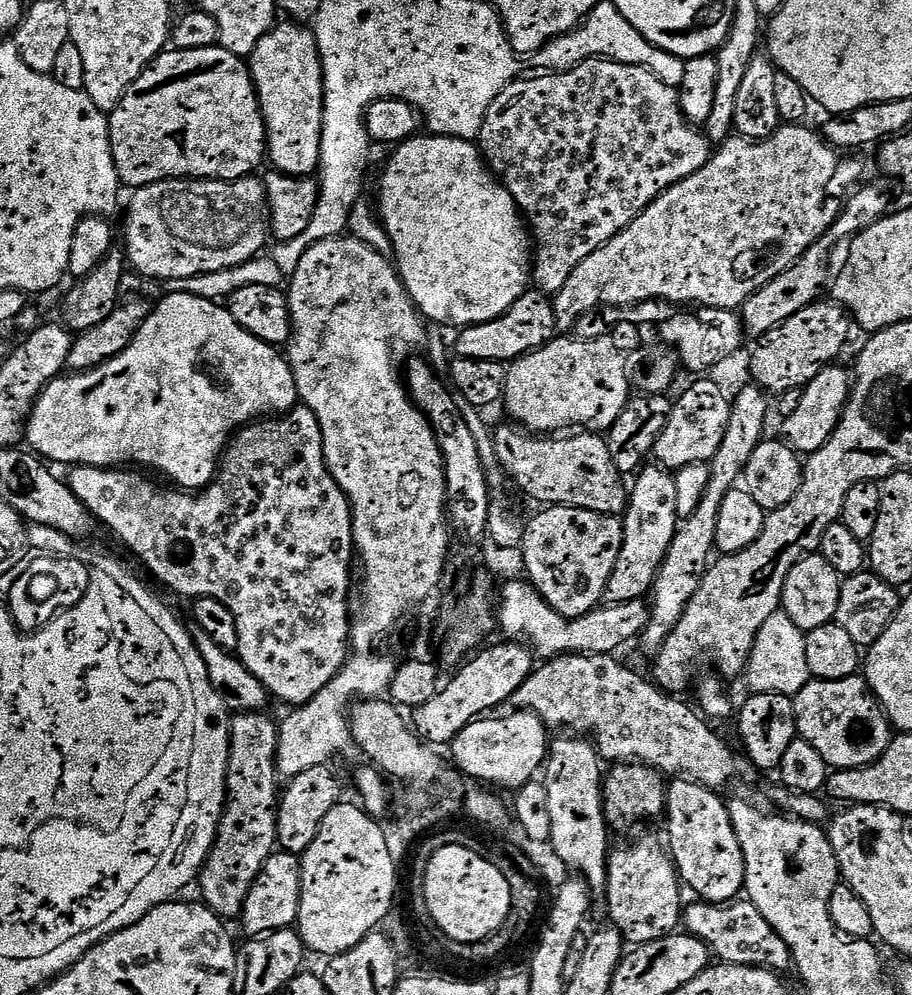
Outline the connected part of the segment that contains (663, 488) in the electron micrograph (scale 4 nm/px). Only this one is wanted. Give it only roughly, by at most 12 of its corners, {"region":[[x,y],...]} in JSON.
{"region":[[640,469],[605,605],[651,593],[678,527],[675,475]]}

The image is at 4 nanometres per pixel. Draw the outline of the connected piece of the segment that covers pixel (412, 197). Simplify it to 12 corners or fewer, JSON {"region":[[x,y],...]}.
{"region":[[417,134],[378,219],[420,315],[530,288],[530,232],[473,141]]}

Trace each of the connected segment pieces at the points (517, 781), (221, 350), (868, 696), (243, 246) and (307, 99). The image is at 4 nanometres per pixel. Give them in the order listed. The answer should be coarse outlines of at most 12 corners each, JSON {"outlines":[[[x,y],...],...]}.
{"outlines":[[[534,713],[473,720],[452,739],[470,779],[515,790],[537,779],[549,729]],[[167,293],[28,419],[53,465],[212,483],[297,407],[279,347]],[[861,675],[808,681],[799,739],[829,769],[870,766],[894,729]],[[263,179],[131,193],[126,260],[165,282],[270,241]],[[277,23],[246,63],[275,171],[315,177],[315,31]]]}

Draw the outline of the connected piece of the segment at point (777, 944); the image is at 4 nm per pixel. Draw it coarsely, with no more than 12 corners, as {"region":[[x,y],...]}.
{"region":[[746,898],[683,909],[723,963],[787,973],[792,952]]}

